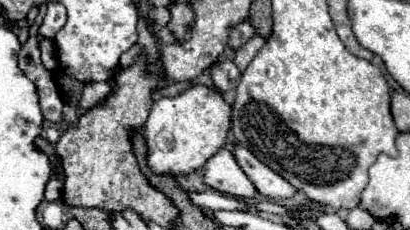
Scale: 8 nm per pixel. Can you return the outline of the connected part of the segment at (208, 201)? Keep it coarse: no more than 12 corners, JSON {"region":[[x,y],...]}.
{"region":[[191,191],[191,203],[199,209],[239,209],[249,203],[217,193]]}

